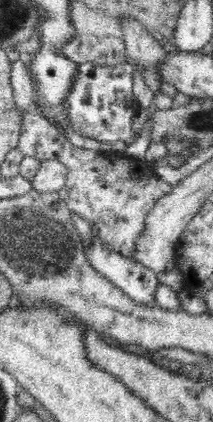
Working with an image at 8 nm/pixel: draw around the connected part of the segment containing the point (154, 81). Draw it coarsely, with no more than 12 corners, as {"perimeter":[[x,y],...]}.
{"perimeter":[[136,19],[122,22],[123,43],[145,84],[161,90],[163,45]]}

